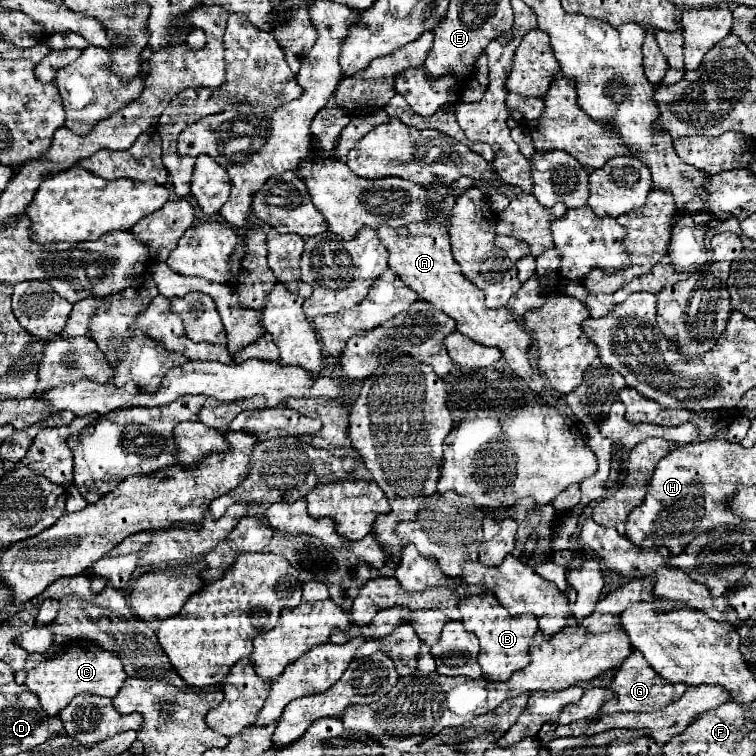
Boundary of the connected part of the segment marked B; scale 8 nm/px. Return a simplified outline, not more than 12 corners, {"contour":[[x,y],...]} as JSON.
{"contour":[[494,594],[460,600],[480,640],[482,678],[506,680],[528,664],[538,628]]}

